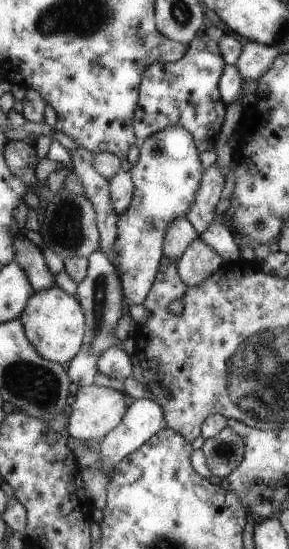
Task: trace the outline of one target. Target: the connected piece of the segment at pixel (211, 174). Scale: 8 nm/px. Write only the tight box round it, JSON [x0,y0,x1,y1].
[184,163,223,234]

